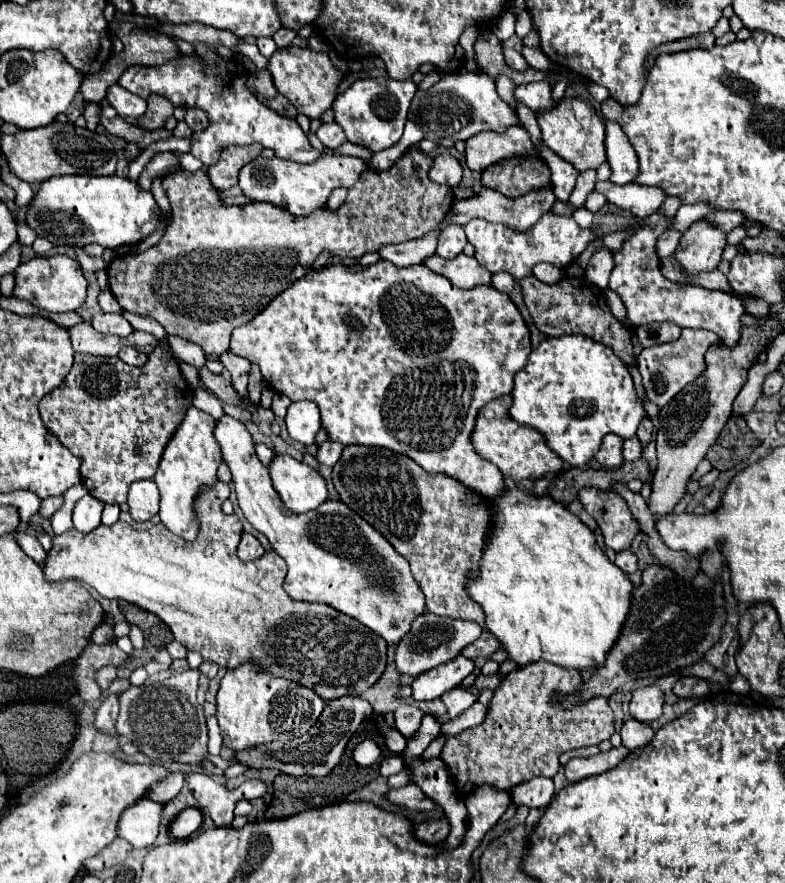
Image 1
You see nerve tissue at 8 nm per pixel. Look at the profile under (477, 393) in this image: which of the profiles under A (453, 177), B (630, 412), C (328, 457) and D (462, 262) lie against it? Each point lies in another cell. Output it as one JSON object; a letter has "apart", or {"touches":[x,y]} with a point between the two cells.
{"A":"apart","B":{"touches":[520,370]},"C":{"touches":[336,442]},"D":{"touches":[451,281]}}

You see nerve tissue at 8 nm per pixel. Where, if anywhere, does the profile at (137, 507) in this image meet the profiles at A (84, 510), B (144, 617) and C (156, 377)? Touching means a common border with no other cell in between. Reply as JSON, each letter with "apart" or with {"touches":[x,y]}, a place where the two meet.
{"A":"apart","B":"apart","C":{"touches":[132,482]}}

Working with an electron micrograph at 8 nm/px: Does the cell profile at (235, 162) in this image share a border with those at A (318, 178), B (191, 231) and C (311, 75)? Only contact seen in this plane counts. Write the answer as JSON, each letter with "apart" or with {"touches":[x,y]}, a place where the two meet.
{"A":{"touches":[244,166]},"B":{"touches":[211,182]},"C":"apart"}

